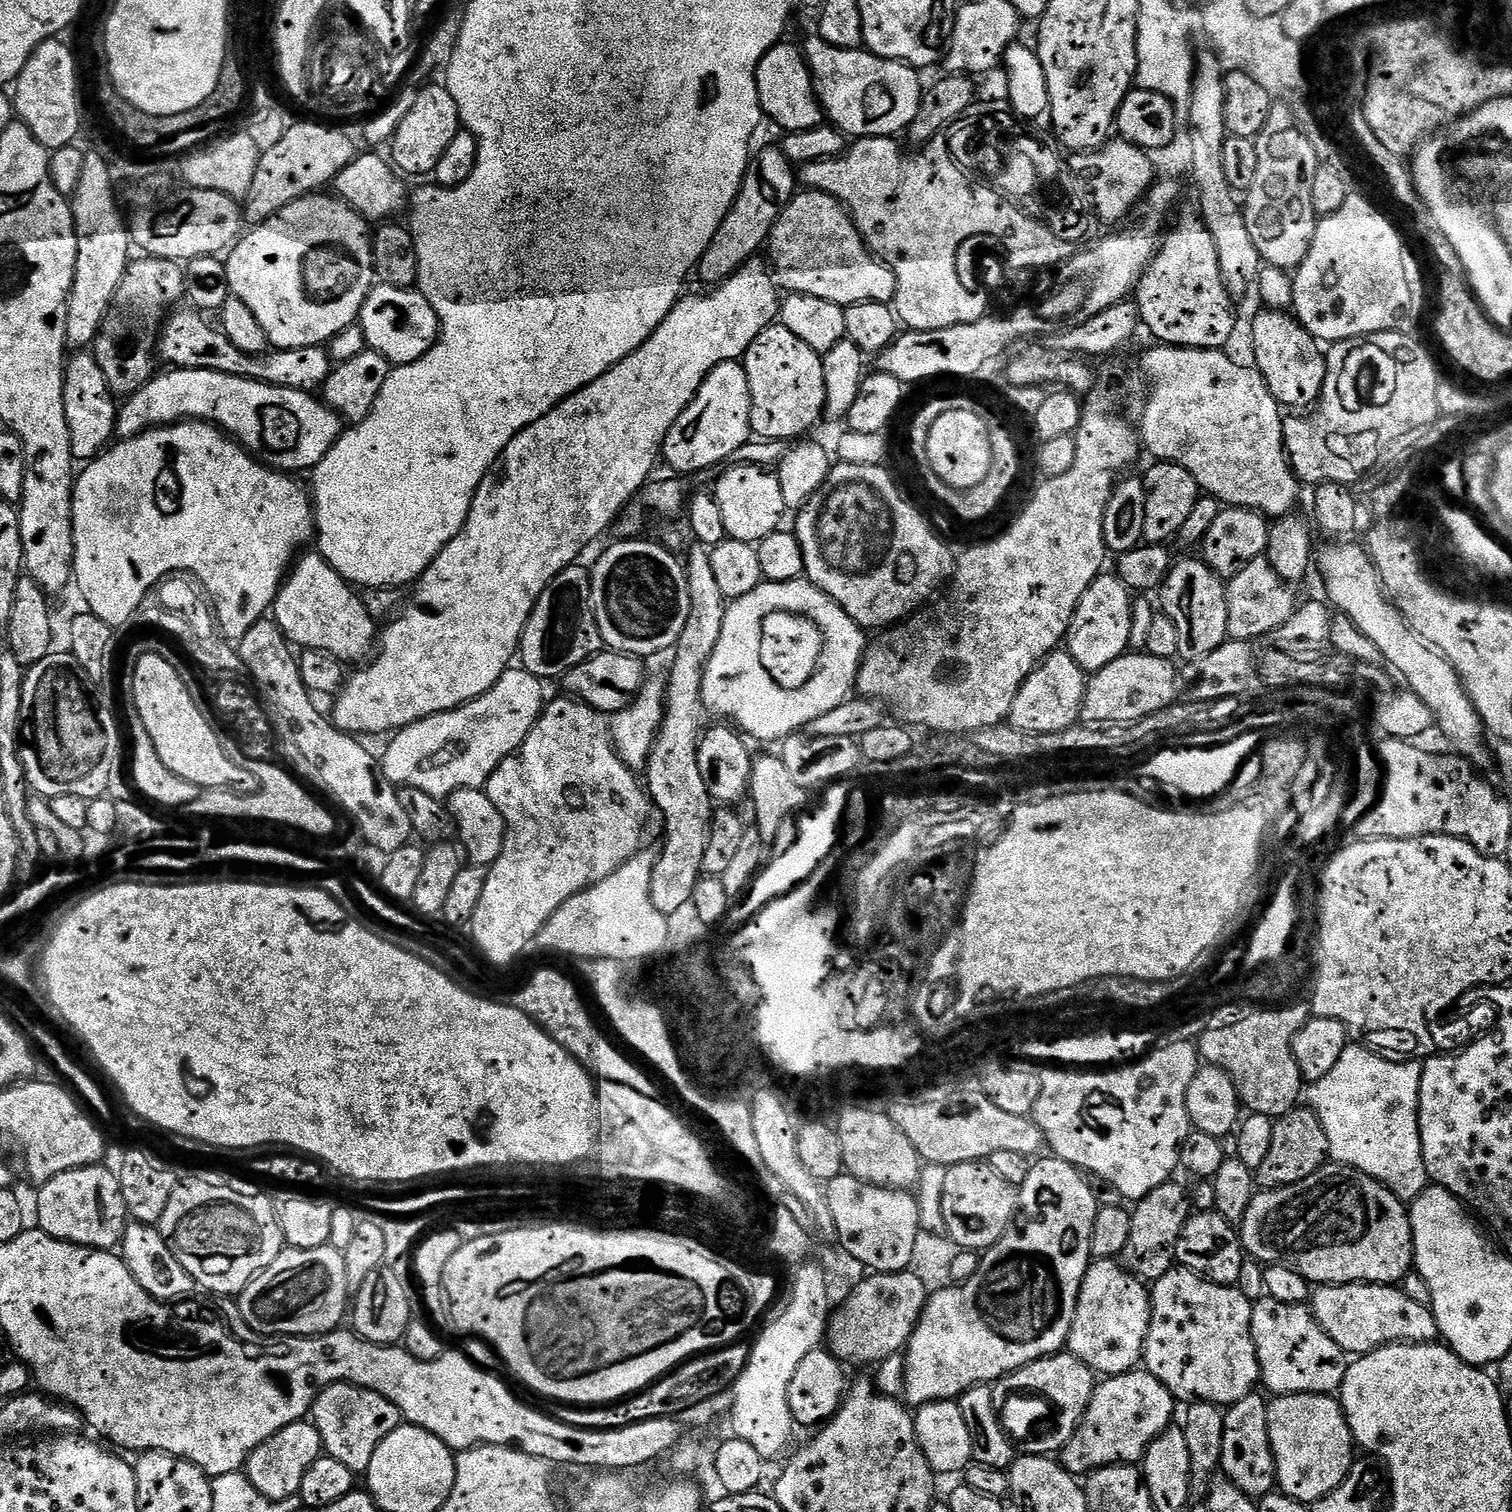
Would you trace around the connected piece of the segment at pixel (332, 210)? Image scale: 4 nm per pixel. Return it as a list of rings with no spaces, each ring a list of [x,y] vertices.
[[[324,194],[303,196],[278,210],[269,220],[249,227],[226,256],[229,293],[250,306],[254,318],[258,318],[258,326],[266,330],[269,345],[276,350],[327,345],[334,334],[359,321],[362,306],[376,280],[369,221],[343,200],[320,195]]]

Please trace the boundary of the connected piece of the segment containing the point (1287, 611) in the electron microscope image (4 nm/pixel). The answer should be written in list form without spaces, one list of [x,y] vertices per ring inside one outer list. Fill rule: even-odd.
[[[1263,559],[1250,562],[1237,576],[1227,581],[1228,589],[1228,634],[1233,640],[1255,641],[1255,636],[1275,633],[1295,614],[1298,599],[1293,585],[1267,567]]]

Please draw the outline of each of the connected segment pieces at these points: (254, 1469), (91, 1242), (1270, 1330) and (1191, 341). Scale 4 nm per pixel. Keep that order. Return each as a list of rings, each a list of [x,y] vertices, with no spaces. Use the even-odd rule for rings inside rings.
[[[307,1419],[298,1421],[296,1424],[286,1426],[274,1434],[258,1450],[248,1455],[246,1475],[248,1481],[258,1490],[258,1494],[264,1494],[271,1500],[281,1500],[297,1495],[302,1486],[302,1478],[306,1478],[306,1470],[322,1454],[322,1438],[318,1430]]]
[[[93,1166],[90,1168],[71,1168],[69,1172],[58,1174],[50,1178],[50,1182],[39,1185],[36,1196],[36,1220],[41,1232],[50,1234],[59,1240],[65,1240],[71,1244],[77,1244],[83,1248],[98,1248],[112,1250],[124,1237],[124,1228],[130,1223],[130,1217],[126,1210],[126,1202],[122,1198],[120,1178],[115,1171],[112,1172],[105,1166]]]
[[[1265,1295],[1252,1305],[1252,1341],[1258,1354],[1263,1387],[1268,1387],[1272,1394],[1293,1396],[1313,1392],[1322,1396],[1339,1393],[1349,1361],[1338,1342],[1334,1342],[1334,1338],[1330,1338],[1330,1334],[1326,1334],[1326,1330],[1322,1330],[1318,1321],[1312,1317],[1311,1307],[1278,1302],[1273,1296]]]
[[[1195,215],[1184,216],[1176,224],[1172,233],[1163,237],[1158,251],[1147,261],[1146,267],[1139,273],[1140,281],[1134,284],[1134,303],[1141,325],[1148,327],[1153,341],[1173,348],[1215,348],[1227,349],[1232,335],[1236,332],[1236,316],[1232,313],[1233,297],[1229,296],[1222,282],[1218,266],[1218,252],[1214,250],[1214,238],[1210,238],[1208,227]]]

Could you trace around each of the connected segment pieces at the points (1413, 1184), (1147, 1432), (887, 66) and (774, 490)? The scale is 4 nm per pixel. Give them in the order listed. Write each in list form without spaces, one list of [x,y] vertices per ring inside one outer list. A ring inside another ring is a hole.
[[[1360,1042],[1349,1043],[1330,1074],[1311,1081],[1306,1104],[1326,1130],[1329,1157],[1385,1184],[1399,1200],[1417,1200],[1430,1186],[1420,1137],[1423,1063],[1389,1058]]]
[[[1147,1370],[1109,1376],[1095,1385],[1089,1406],[1070,1442],[1059,1449],[1060,1465],[1077,1478],[1087,1477],[1097,1468],[1139,1465],[1150,1442],[1154,1442],[1154,1438],[1158,1438],[1158,1434],[1165,1432],[1173,1423],[1176,1407],[1176,1397]]]
[[[812,34],[805,44],[802,44],[808,69],[812,71],[812,81],[816,87],[816,96],[824,107],[825,117],[841,132],[852,138],[861,136],[890,136],[896,132],[903,133],[914,122],[914,114],[920,109],[922,87],[917,69],[909,68],[907,64],[900,64],[896,60],[883,60],[881,56],[861,50],[860,48],[835,48],[830,46],[819,34]]]
[[[732,464],[724,470],[714,487],[714,495],[726,525],[727,539],[757,545],[762,538],[781,531],[786,509],[775,471],[753,464]]]

